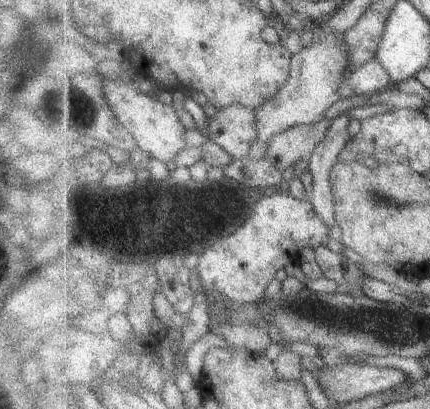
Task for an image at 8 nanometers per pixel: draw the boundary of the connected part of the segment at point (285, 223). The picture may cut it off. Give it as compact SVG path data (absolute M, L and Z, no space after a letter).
M271 191L249 211L245 222L232 235L218 238L198 256L195 272L204 291L224 295L232 301L252 303L260 300L275 271L287 263L287 256L302 248L325 245L328 226L315 214L308 200L295 198L290 192Z

